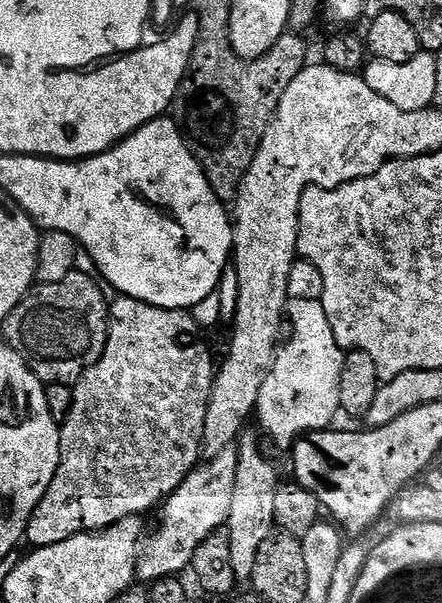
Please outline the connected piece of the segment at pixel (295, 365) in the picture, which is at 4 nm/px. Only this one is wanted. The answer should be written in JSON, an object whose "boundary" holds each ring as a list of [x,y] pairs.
{"boundary":[[[290,298],[287,322],[293,325],[289,343],[282,345],[273,359],[273,367],[265,375],[263,388],[255,411],[255,422],[261,425],[260,433],[273,441],[277,450],[292,451],[293,443],[314,430],[328,430],[339,417],[340,373],[346,351],[331,332],[331,320],[320,302]]]}

